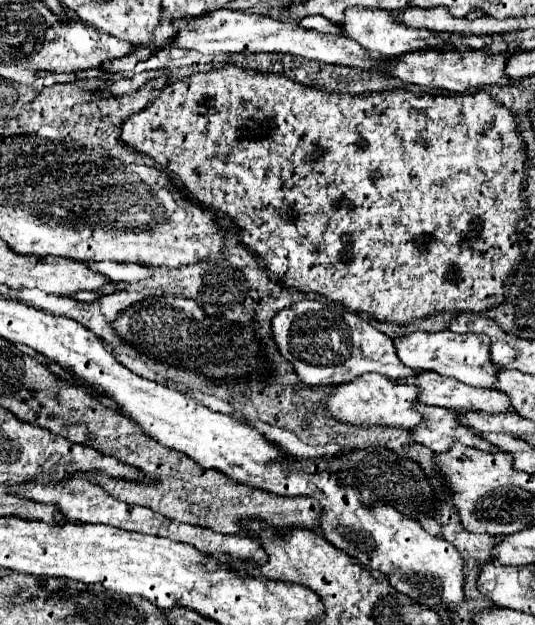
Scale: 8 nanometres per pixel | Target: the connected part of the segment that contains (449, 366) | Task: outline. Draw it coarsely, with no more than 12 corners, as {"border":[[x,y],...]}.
{"border":[[478,333],[396,339],[406,367],[494,387],[498,365]]}

